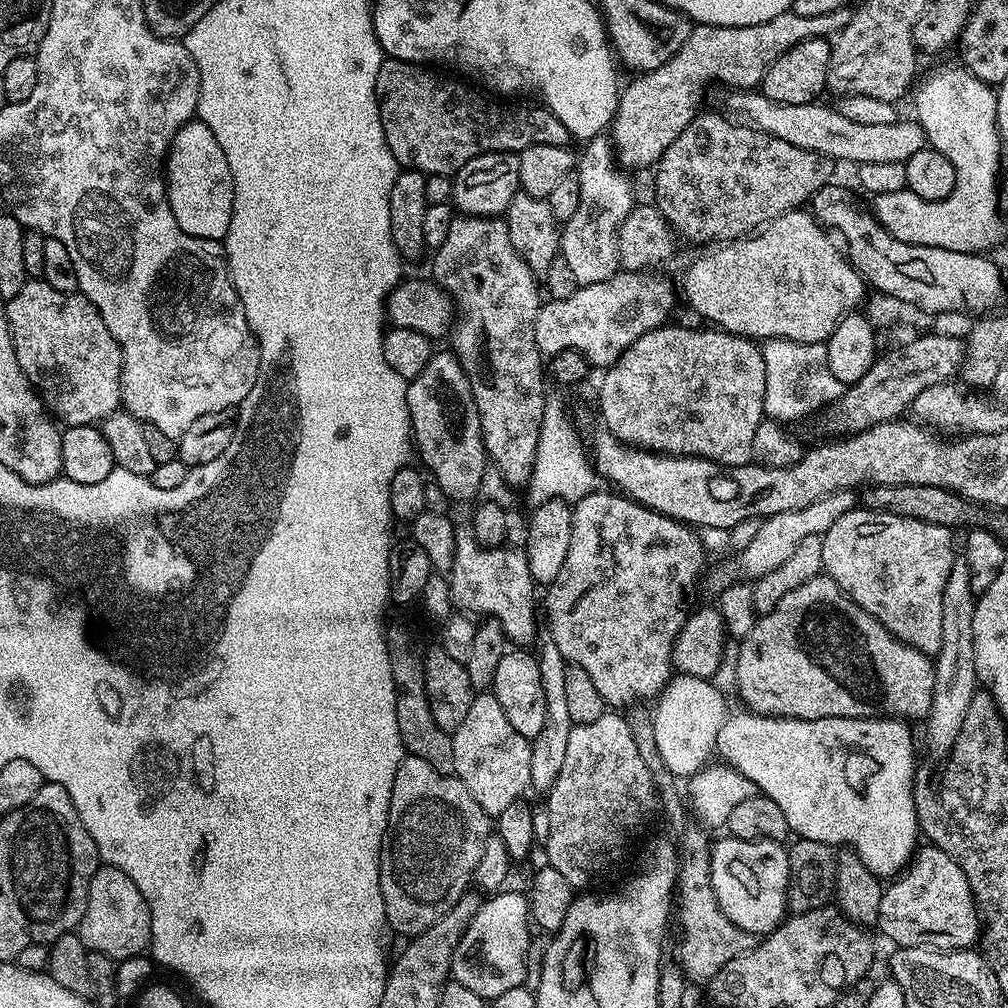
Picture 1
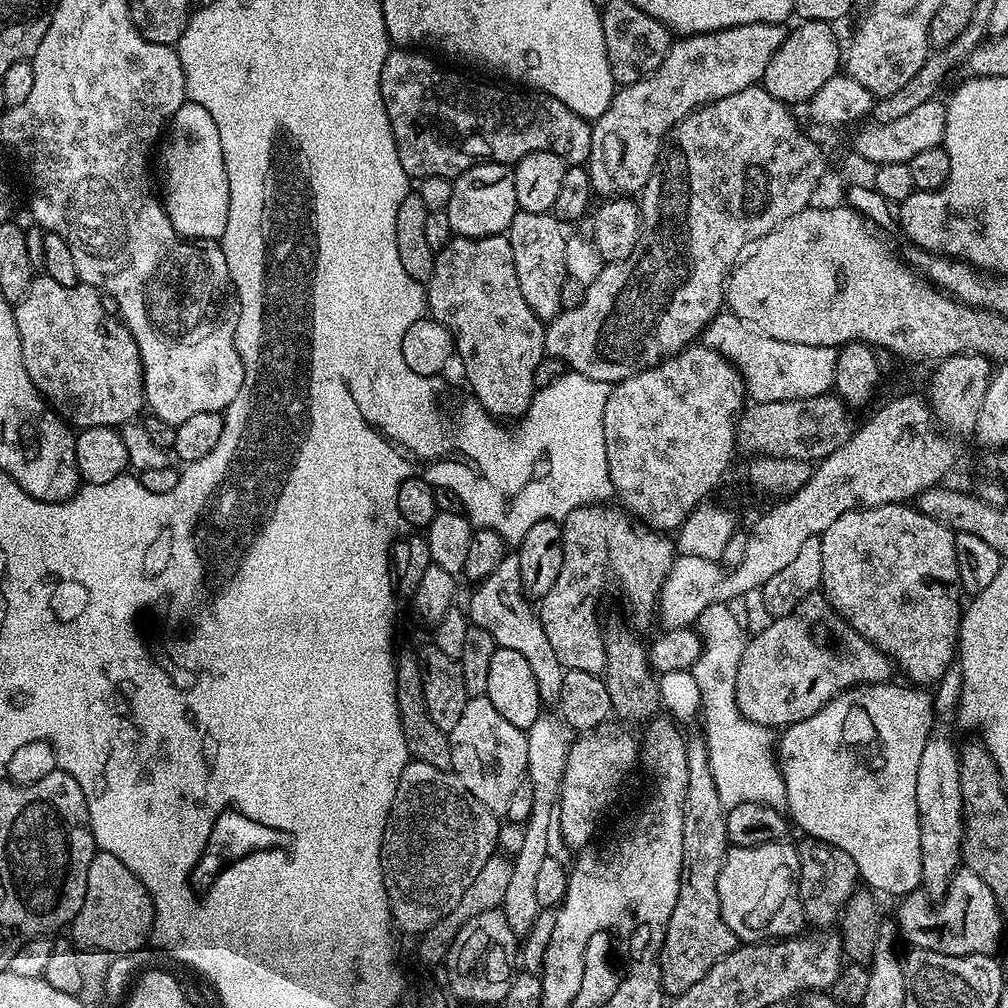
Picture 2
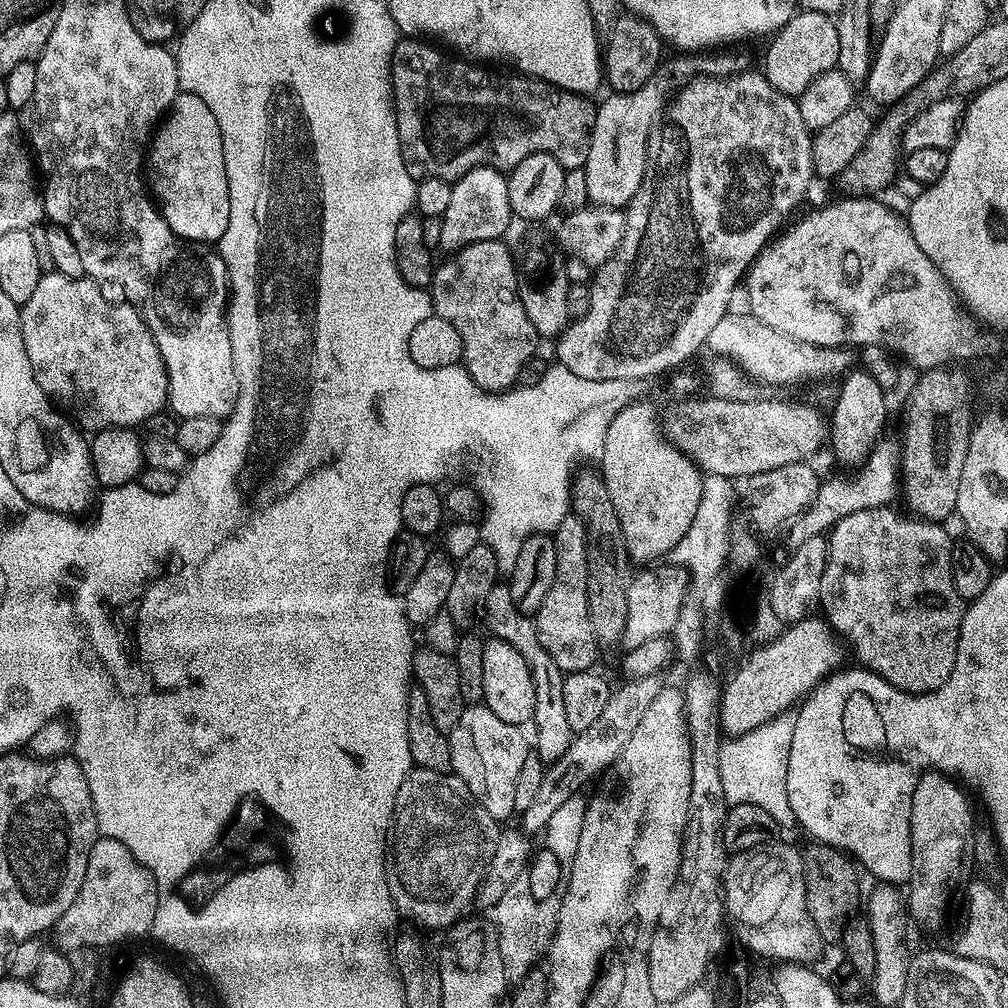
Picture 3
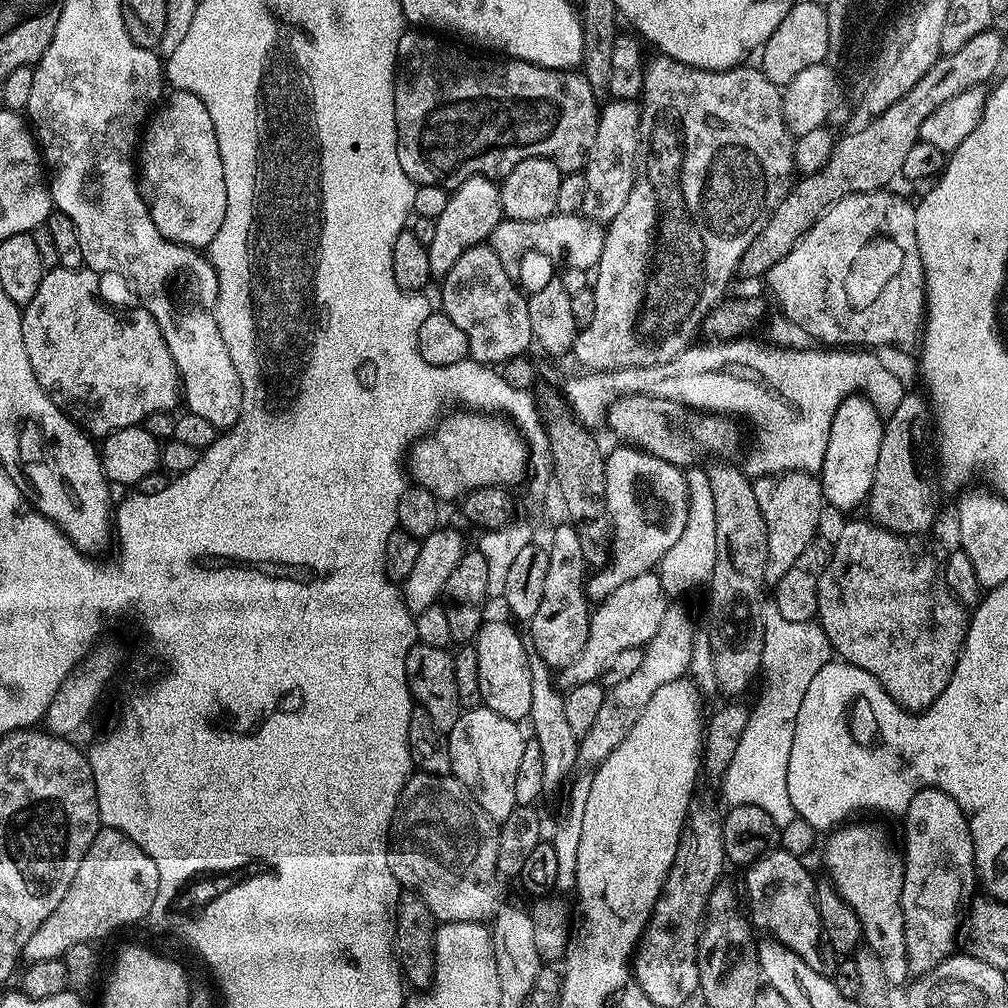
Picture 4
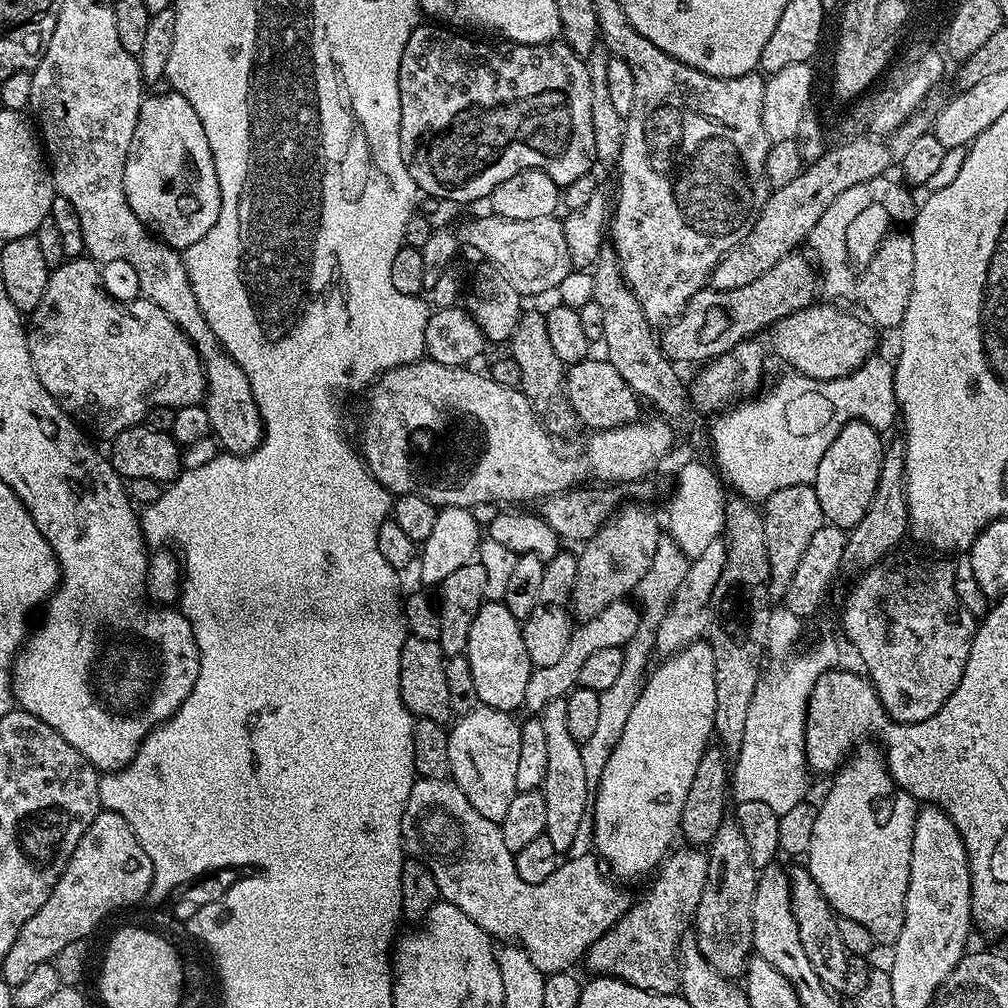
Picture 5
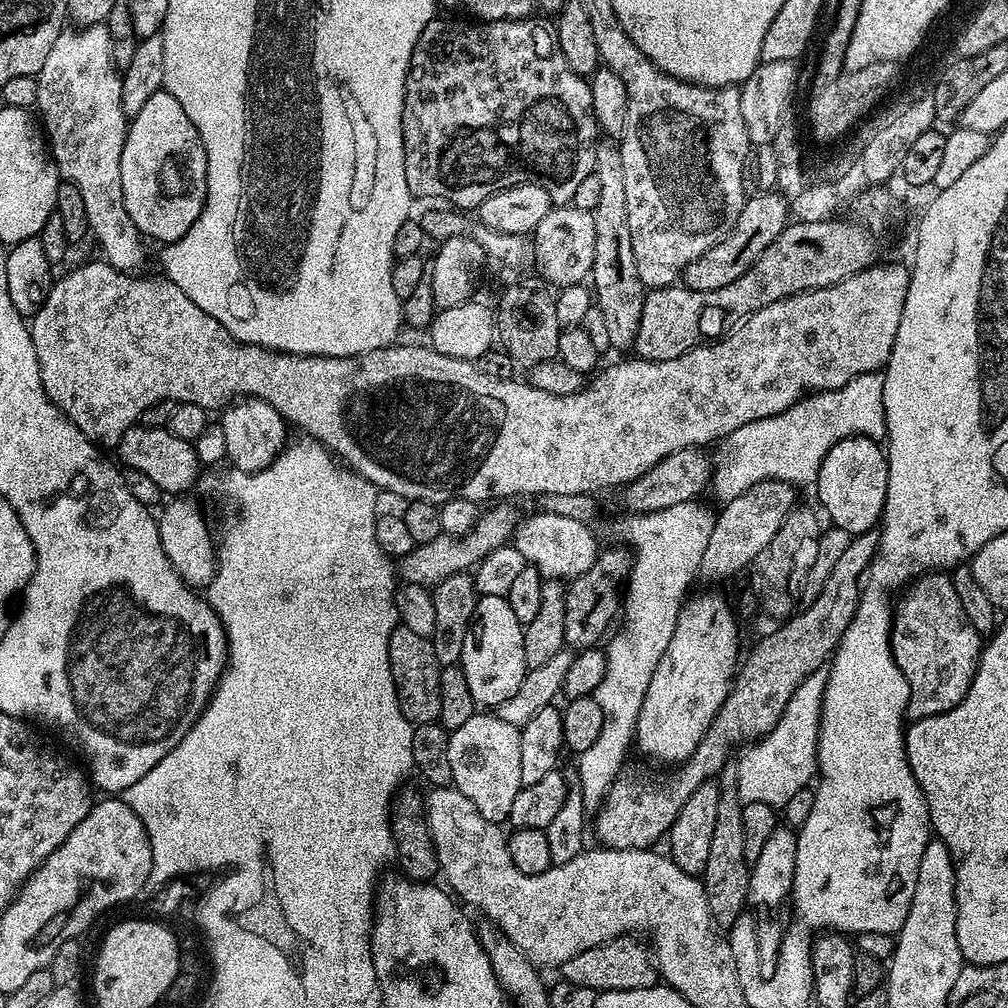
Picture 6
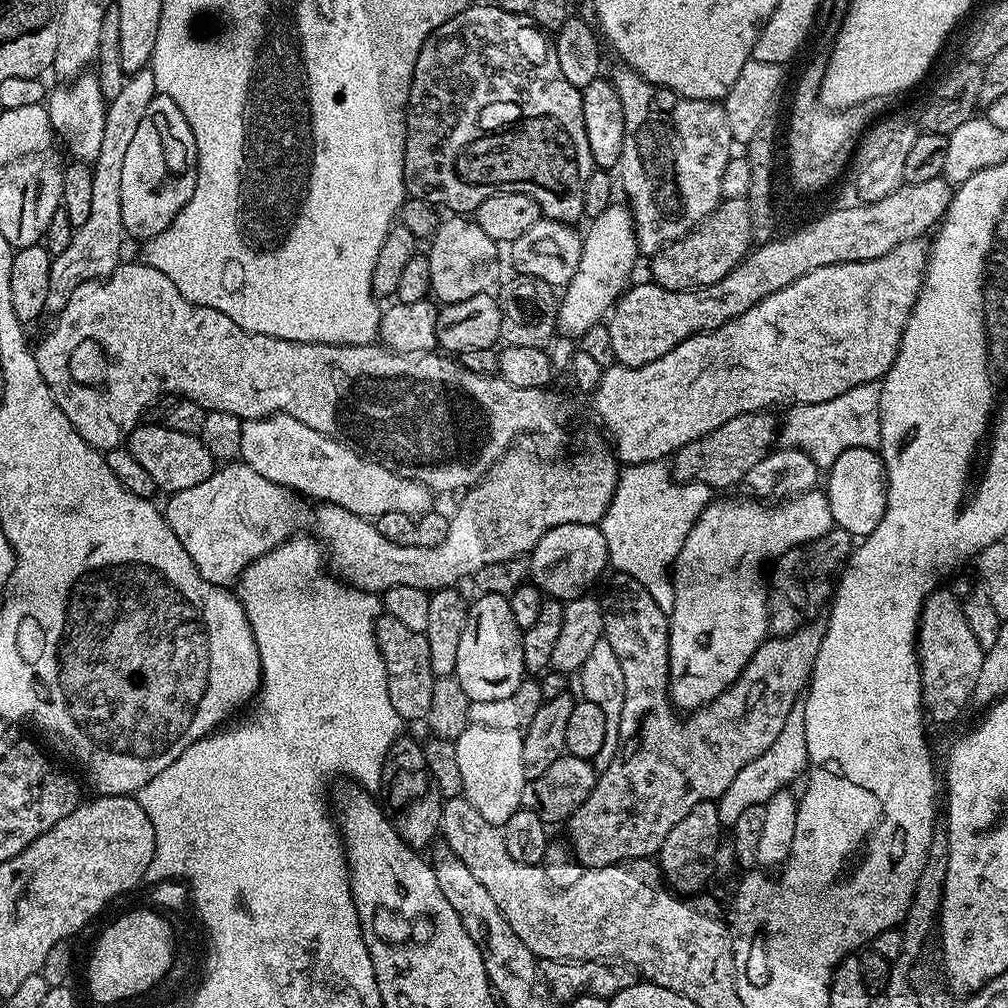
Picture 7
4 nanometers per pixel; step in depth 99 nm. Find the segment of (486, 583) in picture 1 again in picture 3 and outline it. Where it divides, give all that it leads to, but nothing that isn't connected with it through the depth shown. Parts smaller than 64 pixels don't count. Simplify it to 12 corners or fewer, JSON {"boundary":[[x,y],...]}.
{"boundary":[[507,583],[488,595],[489,633],[526,658],[534,678],[534,750],[549,766],[574,737],[566,674],[538,642]]}

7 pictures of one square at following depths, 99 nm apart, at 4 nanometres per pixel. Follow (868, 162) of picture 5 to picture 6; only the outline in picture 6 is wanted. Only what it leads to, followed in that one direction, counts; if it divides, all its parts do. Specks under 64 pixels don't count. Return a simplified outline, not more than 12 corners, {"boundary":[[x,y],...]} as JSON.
{"boundary":[[779,191],[752,194],[732,231],[686,266],[683,287],[738,282],[790,220]]}

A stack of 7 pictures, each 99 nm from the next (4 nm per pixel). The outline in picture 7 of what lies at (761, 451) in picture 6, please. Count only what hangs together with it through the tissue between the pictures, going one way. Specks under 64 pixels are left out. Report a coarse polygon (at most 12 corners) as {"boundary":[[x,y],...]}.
{"boundary":[[880,385],[787,409],[778,436],[821,470],[879,449]]}

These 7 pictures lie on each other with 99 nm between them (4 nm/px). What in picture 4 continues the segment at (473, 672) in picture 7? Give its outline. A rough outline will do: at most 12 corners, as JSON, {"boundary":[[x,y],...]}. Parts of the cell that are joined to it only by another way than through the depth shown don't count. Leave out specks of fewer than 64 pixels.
{"boundary":[[488,618],[474,641],[483,707],[524,722],[532,675],[517,625]]}

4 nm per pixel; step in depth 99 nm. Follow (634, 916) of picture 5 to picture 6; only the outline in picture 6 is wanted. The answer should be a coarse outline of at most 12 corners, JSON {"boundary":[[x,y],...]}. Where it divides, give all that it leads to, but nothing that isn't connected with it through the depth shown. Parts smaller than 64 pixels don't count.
{"boundary":[[632,934],[587,948],[558,972],[598,994],[655,989],[649,949]]}

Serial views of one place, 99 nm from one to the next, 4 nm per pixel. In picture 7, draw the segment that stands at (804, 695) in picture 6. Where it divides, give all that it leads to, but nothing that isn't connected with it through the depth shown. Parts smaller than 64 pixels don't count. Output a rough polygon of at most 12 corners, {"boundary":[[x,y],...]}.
{"boundary":[[803,703],[766,754],[715,801],[721,825],[785,791],[807,766]]}

